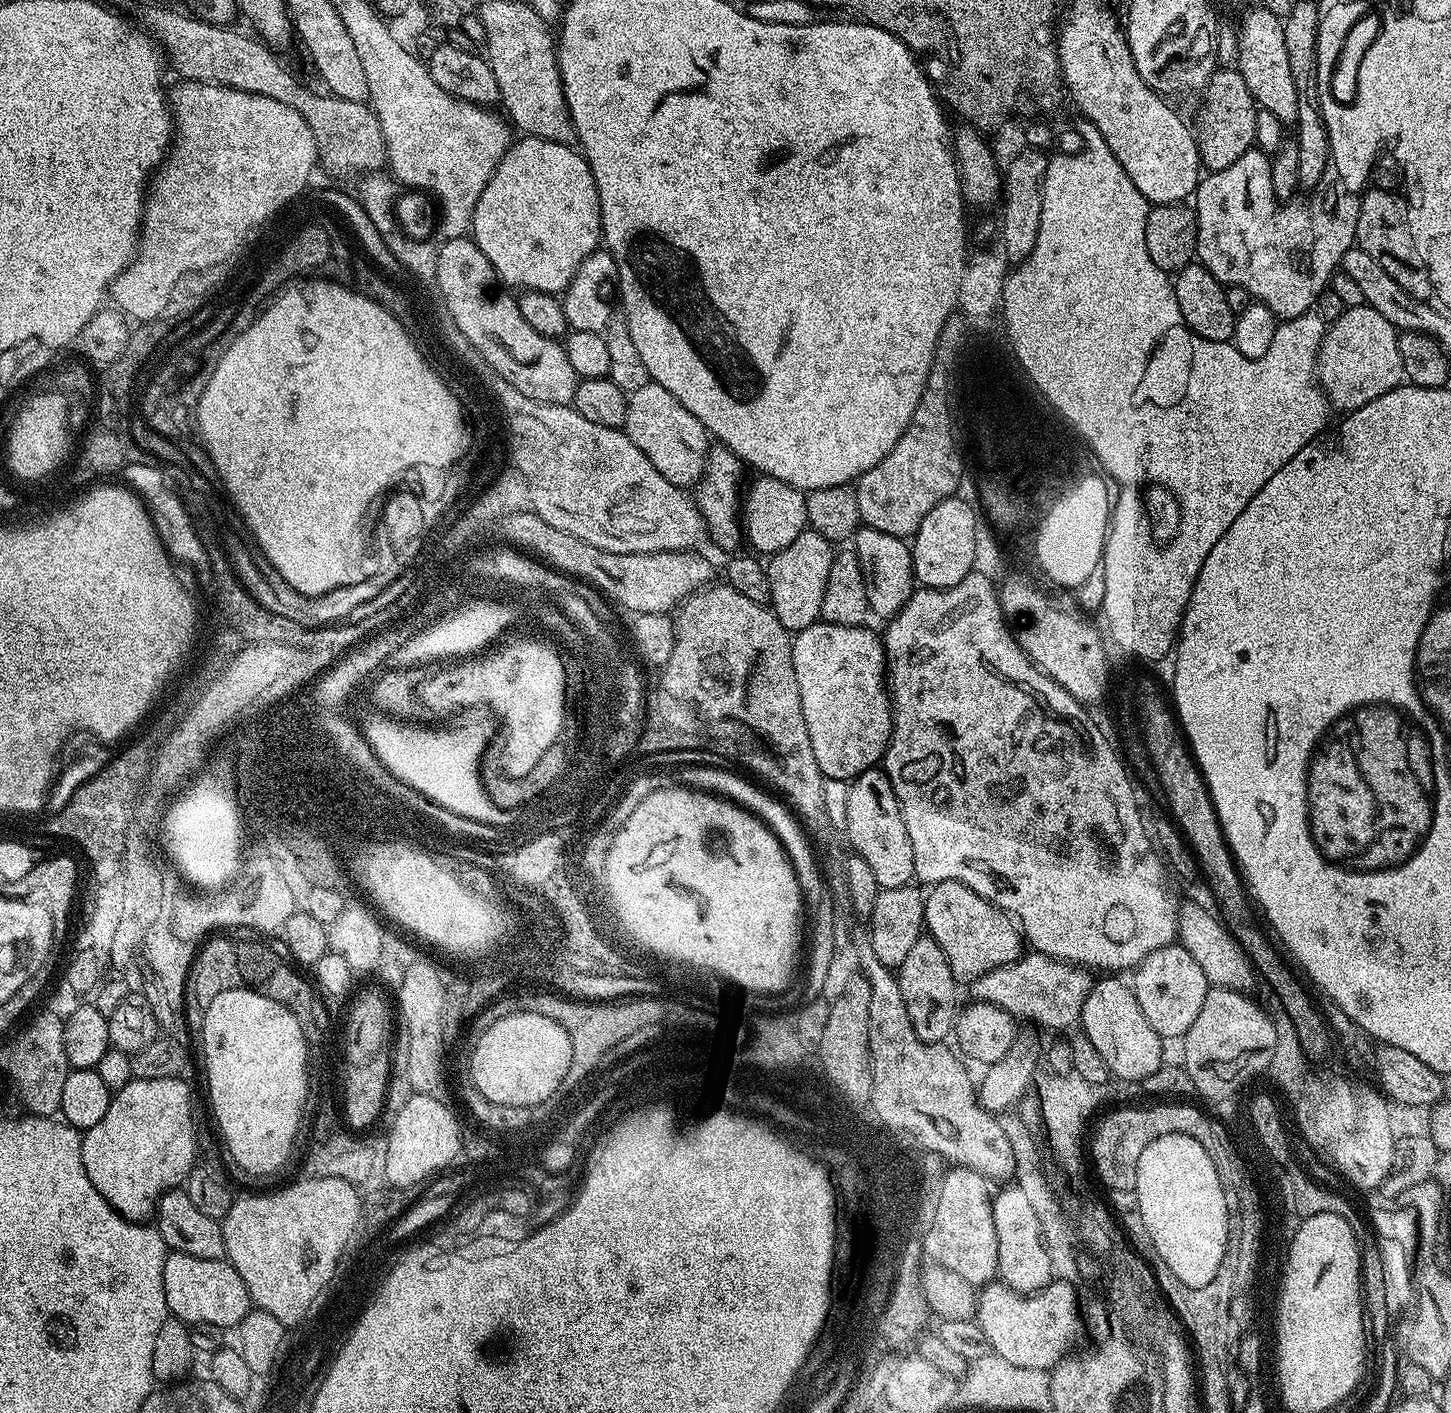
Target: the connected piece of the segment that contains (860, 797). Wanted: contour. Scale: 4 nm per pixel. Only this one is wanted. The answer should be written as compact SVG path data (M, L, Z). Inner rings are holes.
M879 767L868 768L847 785L848 793L844 796L844 832L852 843L851 851L855 855L866 858L874 878L878 878L881 888L903 888L913 883L914 854L910 846L910 834L906 834L906 826L902 818L902 810L898 798L894 794L894 786L890 786L888 776Z

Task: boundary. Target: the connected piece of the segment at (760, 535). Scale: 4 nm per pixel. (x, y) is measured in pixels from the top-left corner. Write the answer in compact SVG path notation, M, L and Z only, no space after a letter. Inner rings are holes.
M760 474L755 478L757 480L749 488L747 485L742 496L743 539L753 548L749 548L753 553L781 552L786 550L786 546L790 546L790 542L794 542L794 538L798 538L798 534L808 528L805 493L773 476Z

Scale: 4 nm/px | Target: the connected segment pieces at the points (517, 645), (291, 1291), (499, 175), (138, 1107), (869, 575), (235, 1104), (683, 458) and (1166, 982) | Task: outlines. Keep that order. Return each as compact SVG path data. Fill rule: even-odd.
M516 640L513 644L498 649L497 652L492 651L488 650L475 658L464 658L451 666L446 666L444 675L432 679L432 684L424 684L424 700L428 700L432 708L447 709L452 706L456 710L461 706L475 705L476 702L471 696L477 696L479 703L486 706L487 711L495 717L502 729L502 751L498 763L504 767L503 775L507 779L514 780L531 774L546 754L546 750L560 737L566 717L565 677L568 672L560 661L557 649L543 644L540 640Z
M318 1178L281 1189L265 1196L233 1199L222 1221L225 1257L246 1282L248 1297L259 1311L295 1326L304 1323L309 1303L328 1280L362 1201L357 1185L342 1178Z
M535 134L525 135L524 140L520 140L511 145L504 157L498 162L492 177L486 182L486 188L478 198L478 204L474 206L472 215L472 227L470 229L470 238L486 254L490 266L496 272L499 283L512 290L527 290L529 292L550 292L553 294L563 293L568 287L569 282L574 278L580 263L587 258L591 252L597 251L602 244L602 233L600 231L600 199L598 190L594 182L594 174L590 170L588 161L571 144L559 144L553 140L547 140Z
M179 1075L166 1078L146 1078L145 1080L133 1079L126 1086L115 1089L105 1116L99 1120L98 1126L90 1126L86 1129L80 1145L82 1146L82 1166L86 1166L86 1174L90 1178L90 1182L94 1182L94 1190L98 1190L98 1194L102 1194L102 1198L106 1198L108 1205L120 1216L137 1222L147 1221L155 1213L161 1196L172 1189L179 1189L187 1181L192 1169L198 1164L198 1160L196 1160L196 1128L192 1125L191 1086Z
M861 526L856 529L854 551L862 566L862 578L866 582L866 602L869 613L873 617L896 616L914 591L911 547L899 536L882 534L882 530L877 528Z
M245 988L238 990L226 990L226 994L218 994L214 1002L204 1012L204 1068L208 1071L208 1096L212 1099L212 1112L216 1115L216 1124L220 1127L220 1132L224 1135L224 1144L228 1147L228 1152L232 1155L232 1160L244 1172L249 1172L252 1176L268 1176L271 1172L276 1172L288 1160L288 1155L292 1152L292 1147L296 1144L296 1135L302 1132L302 1117L304 1105L308 1096L309 1065L308 1065L308 1043L305 1040L304 1032L297 1022L295 1014L289 1008L283 1008L278 1002L266 998L257 992L251 992Z
M649 382L642 390L630 393L622 431L642 454L646 454L646 458L650 458L650 462L654 462L654 470L677 488L687 489L699 481L708 461L710 433L661 384Z
M1172 942L1169 948L1153 947L1152 953L1136 965L1131 976L1130 987L1138 1006L1142 1006L1142 1014L1146 1014L1146 1022L1150 1022L1162 1038L1183 1038L1190 1026L1194 1026L1194 1018L1198 1018L1198 1010L1202 1010L1202 1002L1206 1002L1210 987L1198 962L1194 962L1194 958L1190 958L1179 943Z

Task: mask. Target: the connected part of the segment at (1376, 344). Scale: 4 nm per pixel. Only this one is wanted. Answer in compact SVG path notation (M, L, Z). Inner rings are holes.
M1367 304L1344 308L1341 313L1333 324L1327 325L1320 353L1316 356L1316 378L1329 405L1347 414L1399 388L1405 375L1399 356L1400 337L1394 325Z

